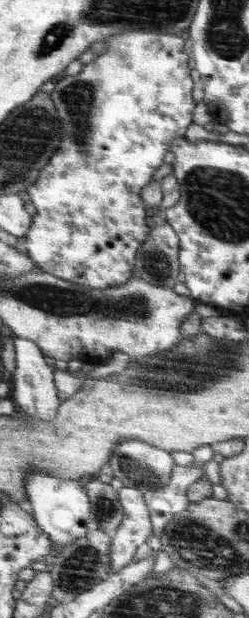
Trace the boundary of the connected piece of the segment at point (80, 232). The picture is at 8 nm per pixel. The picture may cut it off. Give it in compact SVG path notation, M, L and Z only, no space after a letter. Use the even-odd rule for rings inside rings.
M134 29L101 42L107 45L107 50L86 64L79 74L55 81L55 89L50 93L58 115L61 111L65 143L61 143L61 151L57 147L52 162L26 191L37 214L21 245L41 271L93 289L123 286L132 277L141 242L151 231L145 223L147 213L141 194L155 169L163 165L172 139L185 137L187 127L193 123L191 111L195 109L189 55L183 53L186 41L181 34Z

